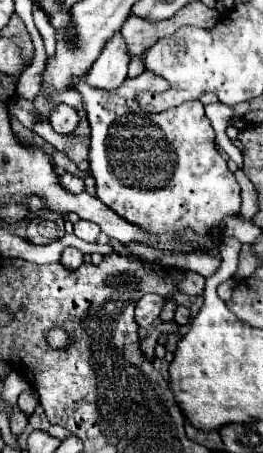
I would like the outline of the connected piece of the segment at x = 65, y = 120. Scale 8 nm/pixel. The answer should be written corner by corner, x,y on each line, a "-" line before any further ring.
60,104
58,110
54,110
54,114
50,114
50,124
52,124
54,132
58,132
58,134
72,134
74,128
78,126
78,122
80,122
80,118
78,118
76,110
66,104

